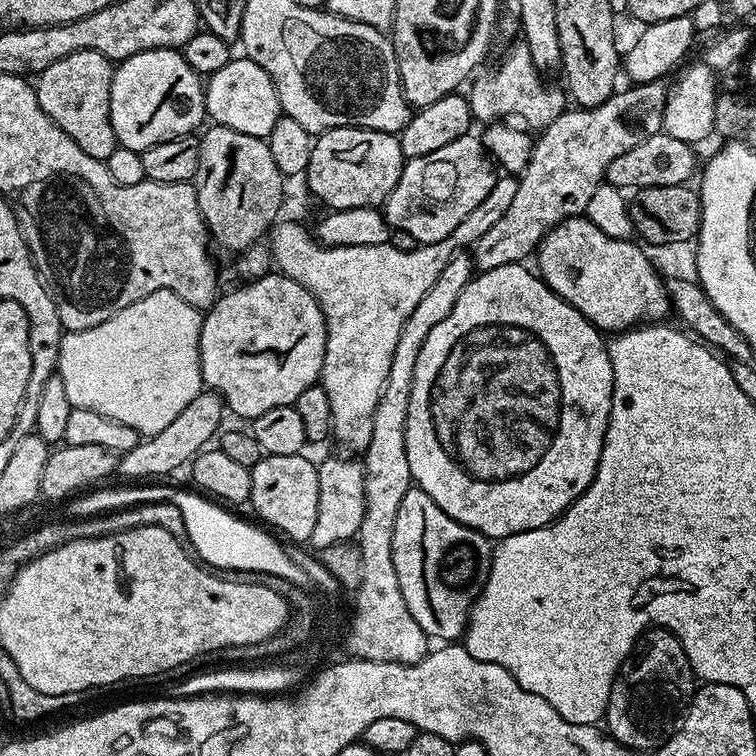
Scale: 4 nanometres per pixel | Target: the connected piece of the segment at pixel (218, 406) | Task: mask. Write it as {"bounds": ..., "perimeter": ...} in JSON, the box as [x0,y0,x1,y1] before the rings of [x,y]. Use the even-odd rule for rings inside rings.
{"bounds":[118,390,226,482],"perimeter":[[[201,390],[194,402],[166,426],[166,430],[158,430],[158,434],[141,439],[134,450],[123,453],[118,460],[119,475],[129,476],[127,479],[132,482],[144,482],[149,478],[168,478],[171,472],[176,472],[180,467],[187,465],[197,454],[205,451],[208,444],[213,443],[214,437],[221,431],[226,409],[224,407],[224,397],[219,392],[211,390]]]}

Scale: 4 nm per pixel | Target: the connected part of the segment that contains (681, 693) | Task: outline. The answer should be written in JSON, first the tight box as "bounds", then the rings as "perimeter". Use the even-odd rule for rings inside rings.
{"bounds":[603,628,697,754],"perimeter":[[[649,628],[640,635],[636,645],[632,647],[632,653],[624,659],[616,672],[608,699],[608,709],[604,711],[603,723],[608,735],[622,746],[638,749],[641,754],[659,748],[665,740],[669,740],[676,733],[697,687],[696,674],[690,666],[690,658],[686,658],[686,650],[682,650],[682,642],[678,642],[676,635],[667,632],[665,628]]]}

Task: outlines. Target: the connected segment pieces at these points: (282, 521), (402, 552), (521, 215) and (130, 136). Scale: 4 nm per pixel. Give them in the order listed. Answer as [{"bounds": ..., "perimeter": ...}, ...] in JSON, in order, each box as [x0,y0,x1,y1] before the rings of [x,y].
[{"bounds":[250,454,318,542],"perimeter":[[[304,454],[264,455],[250,469],[250,508],[265,520],[263,523],[269,529],[275,530],[281,537],[289,536],[292,540],[304,542],[311,541],[314,521],[318,518],[318,468],[306,457]]]},{"bounds":[392,486,493,642],"perimeter":[[[415,486],[409,488],[406,498],[402,498],[402,506],[398,506],[398,518],[394,521],[394,542],[392,543],[394,571],[398,574],[398,586],[402,586],[402,598],[406,598],[406,606],[410,606],[410,614],[414,614],[414,622],[418,622],[418,626],[422,626],[424,633],[433,641],[456,642],[463,637],[464,630],[468,626],[468,616],[472,613],[472,602],[479,596],[480,589],[483,588],[486,578],[490,574],[493,547],[493,541],[489,540],[487,536],[470,526],[462,526],[458,522],[454,522],[454,518],[450,518],[450,514],[438,510],[434,498],[430,498],[430,494],[426,494],[420,488]]]},{"bounds":[470,79,669,273],"perimeter":[[[661,79],[646,84],[637,83],[629,87],[625,92],[613,92],[610,98],[606,98],[606,102],[602,102],[596,108],[576,106],[571,110],[565,110],[535,137],[532,157],[526,170],[519,173],[518,194],[514,194],[514,203],[510,205],[510,210],[506,210],[505,216],[499,222],[494,222],[494,226],[490,226],[490,230],[486,230],[486,234],[482,234],[482,238],[478,238],[478,242],[470,249],[477,273],[527,261],[527,256],[537,251],[541,240],[554,226],[570,219],[571,216],[582,216],[587,213],[590,198],[594,198],[594,190],[598,190],[601,184],[605,183],[608,167],[614,158],[626,154],[626,150],[634,150],[638,142],[661,131],[664,107],[669,94],[665,81]]]},{"bounds":[110,49,205,153],"perimeter":[[[146,49],[115,65],[110,86],[110,122],[119,147],[142,153],[150,146],[158,146],[158,142],[193,135],[205,120],[202,77],[186,62],[183,51]]]}]

